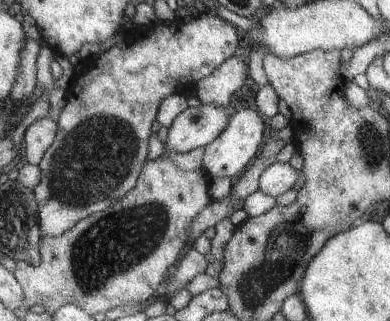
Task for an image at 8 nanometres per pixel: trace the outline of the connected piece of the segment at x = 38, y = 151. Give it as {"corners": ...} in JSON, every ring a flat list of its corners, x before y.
{"corners":[[50,108,50,116,36,120,24,134,26,140,26,158,28,164,40,166,48,148,56,142,58,136,58,126,60,122,56,118,52,118,52,108]]}

